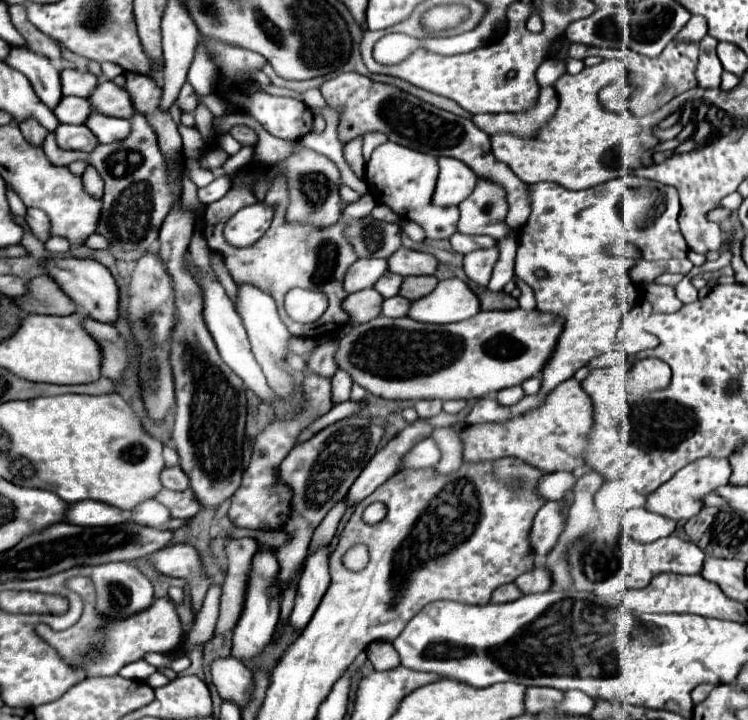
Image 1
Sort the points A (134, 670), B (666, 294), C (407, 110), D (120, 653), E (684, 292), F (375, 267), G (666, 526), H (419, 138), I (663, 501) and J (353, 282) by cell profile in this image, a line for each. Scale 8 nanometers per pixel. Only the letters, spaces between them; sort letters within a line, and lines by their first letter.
A
B
C H
D
E
F J
G
I

